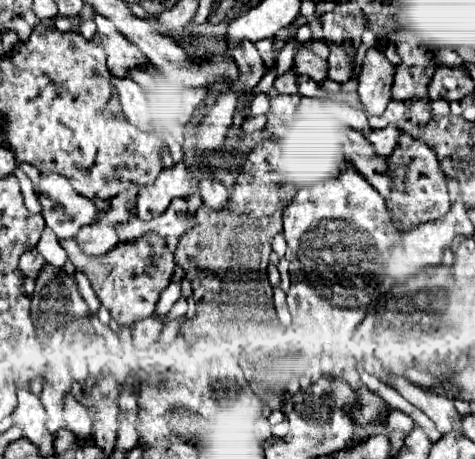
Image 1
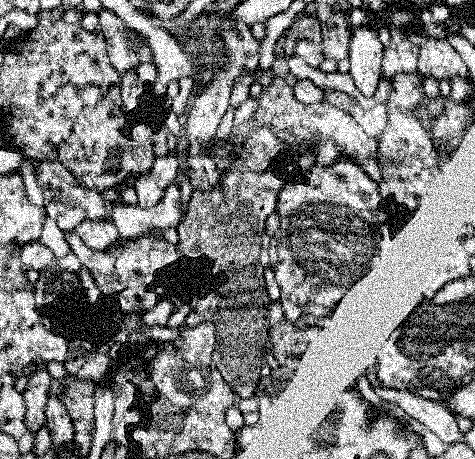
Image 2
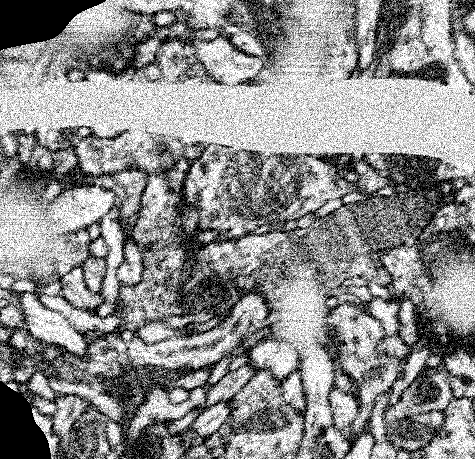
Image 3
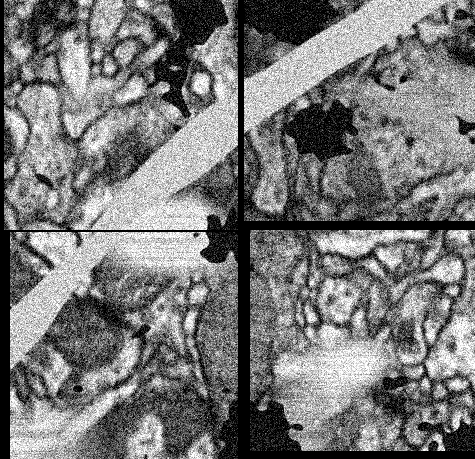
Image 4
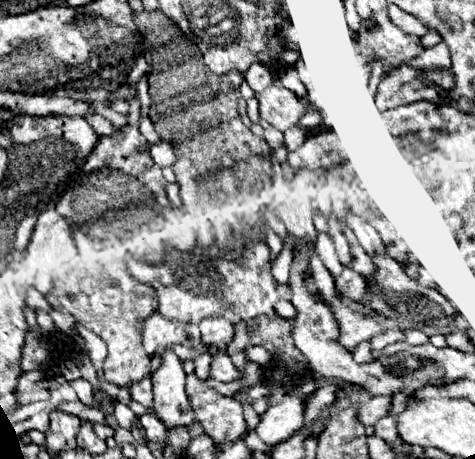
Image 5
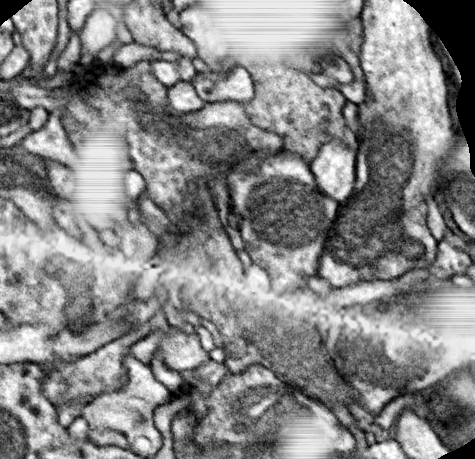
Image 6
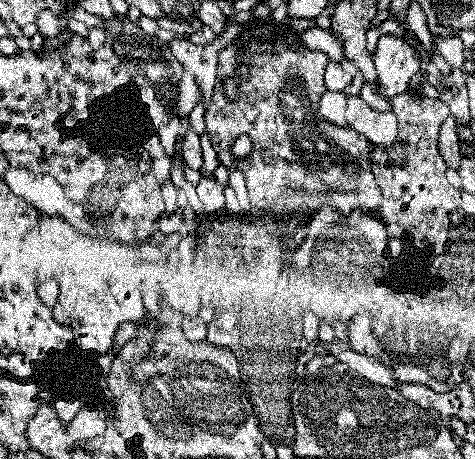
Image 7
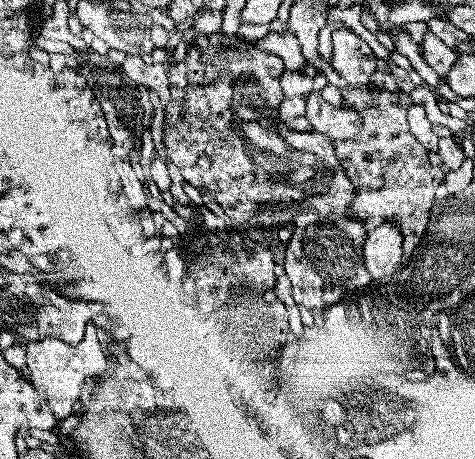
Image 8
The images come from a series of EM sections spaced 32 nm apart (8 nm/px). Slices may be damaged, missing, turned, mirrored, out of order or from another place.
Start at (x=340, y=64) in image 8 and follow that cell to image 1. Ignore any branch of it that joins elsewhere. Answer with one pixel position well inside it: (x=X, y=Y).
(x=374, y=85)

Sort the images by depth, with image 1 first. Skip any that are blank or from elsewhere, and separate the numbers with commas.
1, 2, 3, 4, 5, 6, 7, 8

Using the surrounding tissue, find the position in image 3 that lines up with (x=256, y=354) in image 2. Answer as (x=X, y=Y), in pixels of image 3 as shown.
(x=393, y=202)

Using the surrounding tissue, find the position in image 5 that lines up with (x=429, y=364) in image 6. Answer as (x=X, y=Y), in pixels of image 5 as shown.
(x=46, y=26)

